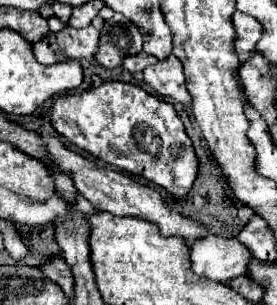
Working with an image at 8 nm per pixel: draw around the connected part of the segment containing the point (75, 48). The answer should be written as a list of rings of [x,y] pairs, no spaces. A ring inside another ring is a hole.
[[[96,16],[90,26],[82,30],[64,28],[60,34],[48,34],[44,40],[34,44],[34,56],[40,64],[56,64],[62,60],[94,60],[98,50],[100,30],[104,20]]]

